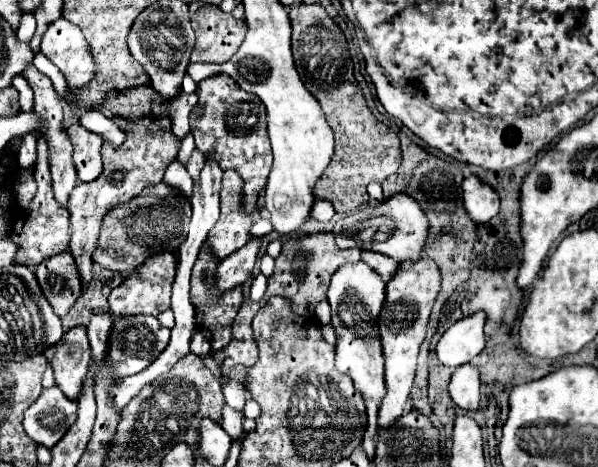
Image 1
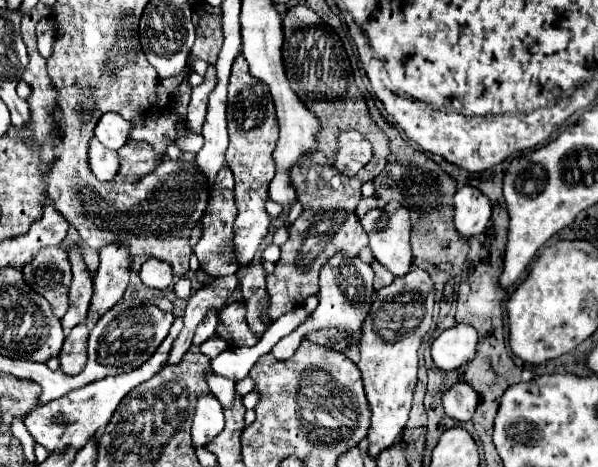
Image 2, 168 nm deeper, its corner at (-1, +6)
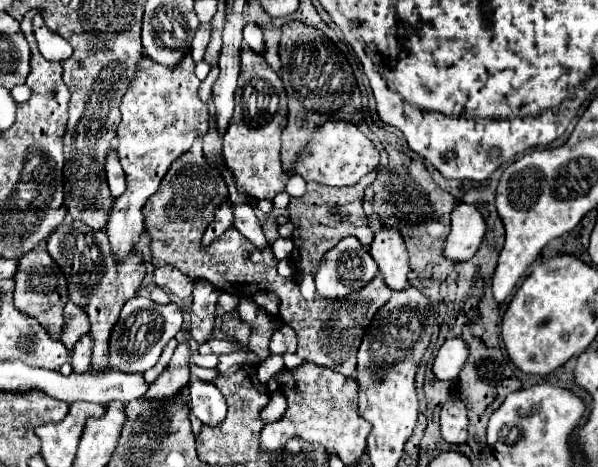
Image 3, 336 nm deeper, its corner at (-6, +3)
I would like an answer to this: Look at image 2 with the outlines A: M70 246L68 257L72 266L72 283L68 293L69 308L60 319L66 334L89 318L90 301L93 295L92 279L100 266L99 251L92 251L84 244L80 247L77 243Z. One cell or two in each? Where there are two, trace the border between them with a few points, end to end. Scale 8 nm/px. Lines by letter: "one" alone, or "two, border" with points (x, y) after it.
A: two, border (79, 247), (82, 261), (92, 278)

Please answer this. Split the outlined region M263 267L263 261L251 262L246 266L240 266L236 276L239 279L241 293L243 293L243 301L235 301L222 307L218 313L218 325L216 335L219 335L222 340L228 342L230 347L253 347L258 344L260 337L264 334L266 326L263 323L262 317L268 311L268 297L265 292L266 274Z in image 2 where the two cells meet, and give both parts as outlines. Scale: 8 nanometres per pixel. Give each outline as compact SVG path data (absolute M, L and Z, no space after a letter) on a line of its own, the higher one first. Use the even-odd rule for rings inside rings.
M262 260L240 266L236 273L239 279L238 286L241 286L241 293L243 293L247 323L260 337L266 330L262 317L266 315L270 306L265 292L265 273Z
M235 301L222 307L218 313L216 335L228 342L230 347L253 347L260 340L260 336L247 323L244 301Z

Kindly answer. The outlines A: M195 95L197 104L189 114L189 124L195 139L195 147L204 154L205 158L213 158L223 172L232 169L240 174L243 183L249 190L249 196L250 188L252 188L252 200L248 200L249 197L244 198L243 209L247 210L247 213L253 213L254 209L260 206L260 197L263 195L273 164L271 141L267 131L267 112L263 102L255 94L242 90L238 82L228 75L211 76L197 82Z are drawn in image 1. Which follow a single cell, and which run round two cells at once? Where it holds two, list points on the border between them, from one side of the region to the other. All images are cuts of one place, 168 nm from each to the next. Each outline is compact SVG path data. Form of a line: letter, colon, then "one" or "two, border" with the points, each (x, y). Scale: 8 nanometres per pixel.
A: one

